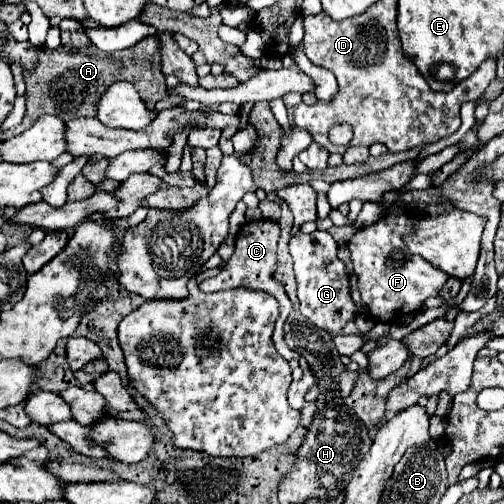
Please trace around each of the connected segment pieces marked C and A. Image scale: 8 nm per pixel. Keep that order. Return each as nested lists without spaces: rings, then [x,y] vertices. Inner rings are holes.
[[[261,218],[261,220],[253,220],[253,222],[247,222],[237,238],[235,238],[235,252],[233,256],[229,258],[229,262],[225,264],[223,270],[219,272],[213,272],[211,276],[207,276],[199,288],[203,292],[219,292],[219,290],[233,290],[233,288],[249,288],[249,290],[259,290],[259,292],[267,292],[271,294],[273,298],[277,298],[279,302],[279,308],[281,308],[281,314],[277,318],[277,326],[275,326],[275,332],[273,332],[273,344],[277,348],[277,352],[285,358],[285,360],[291,360],[293,358],[293,352],[285,346],[283,342],[283,324],[289,316],[289,308],[291,308],[291,300],[287,298],[285,290],[283,290],[283,284],[275,280],[275,270],[277,270],[277,240],[279,240],[279,224],[273,222],[273,220],[267,220],[267,218]]]
[[[147,36],[141,42],[137,42],[133,48],[125,52],[113,52],[113,54],[99,52],[95,46],[81,48],[81,50],[71,50],[71,48],[61,46],[51,52],[41,48],[37,70],[25,72],[27,110],[25,110],[25,118],[19,130],[27,130],[43,114],[53,114],[65,122],[73,118],[81,118],[85,114],[85,104],[93,104],[99,98],[99,94],[103,94],[117,80],[133,80],[145,106],[153,110],[157,100],[167,96],[167,84],[161,72],[159,38]]]

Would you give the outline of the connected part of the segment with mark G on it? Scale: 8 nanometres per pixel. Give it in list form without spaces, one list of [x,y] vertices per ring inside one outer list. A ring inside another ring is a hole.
[[[315,230],[311,234],[299,232],[291,238],[289,252],[295,260],[301,314],[317,328],[323,328],[329,334],[339,334],[341,328],[355,318],[357,306],[353,304],[349,294],[349,276],[345,272],[345,264],[337,258],[337,242],[331,238],[329,232],[321,230]]]

